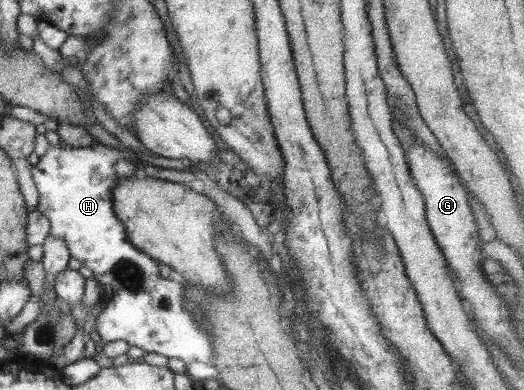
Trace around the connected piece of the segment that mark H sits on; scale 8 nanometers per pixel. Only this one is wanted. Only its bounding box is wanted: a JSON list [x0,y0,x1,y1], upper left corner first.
[31,141,213,364]

